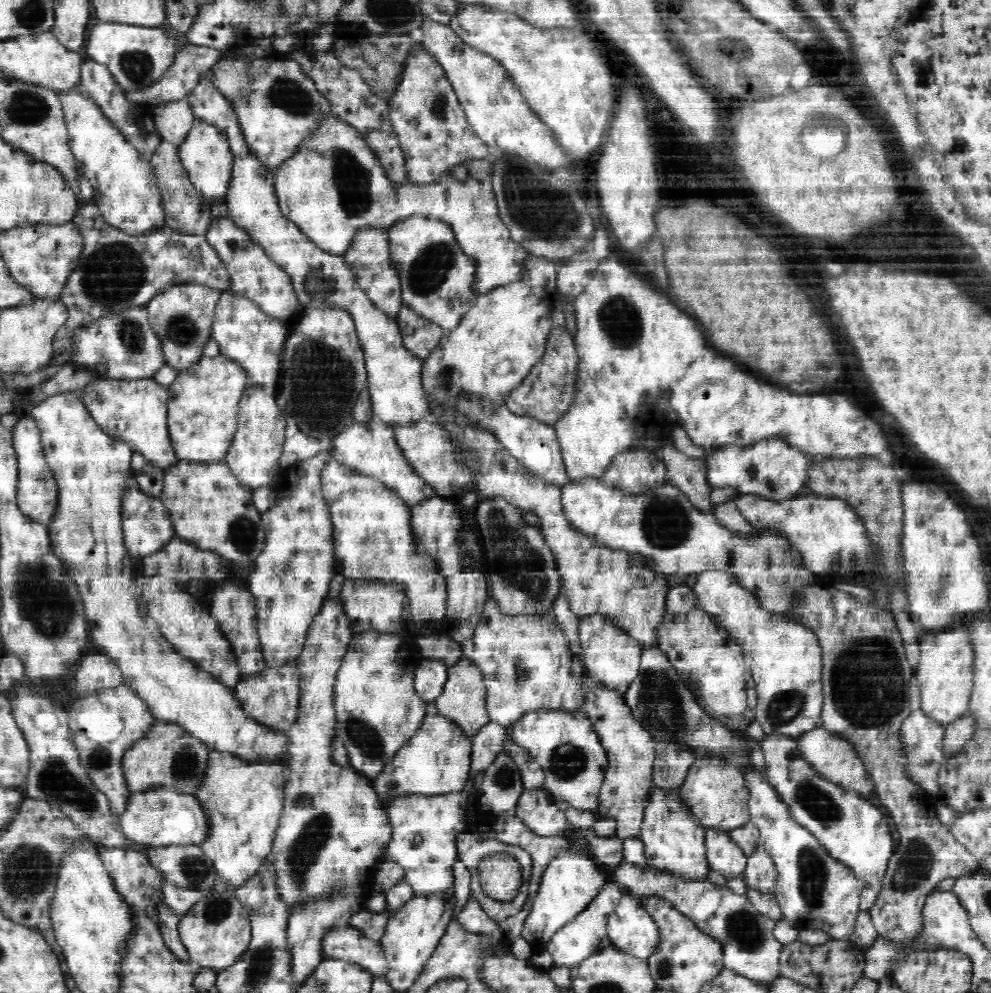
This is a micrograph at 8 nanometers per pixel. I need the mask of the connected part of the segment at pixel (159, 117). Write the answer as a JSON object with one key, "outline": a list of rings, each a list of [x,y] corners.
{"outline":[[[188,98],[159,103],[153,107],[153,122],[165,141],[177,147],[186,140],[197,114]]]}

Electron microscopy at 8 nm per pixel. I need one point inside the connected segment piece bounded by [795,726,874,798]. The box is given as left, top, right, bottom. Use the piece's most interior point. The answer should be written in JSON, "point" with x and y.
{"point":[834,758]}

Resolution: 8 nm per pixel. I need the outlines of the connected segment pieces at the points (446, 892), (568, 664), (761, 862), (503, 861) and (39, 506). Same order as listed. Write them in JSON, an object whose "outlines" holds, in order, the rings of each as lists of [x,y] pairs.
{"outlines":[[[[468,782],[462,792],[431,797],[411,796],[392,802],[387,809],[394,831],[387,855],[404,865],[405,881],[414,894],[442,898],[453,913],[458,904],[453,869],[458,857],[457,836],[463,832],[467,822],[465,806],[470,789]]],[[[490,599],[475,633],[463,647],[464,654],[483,675],[490,720],[506,726],[524,711],[537,707],[584,712],[588,703],[589,676],[586,672],[574,674],[572,660],[575,654],[571,642],[555,622],[554,615],[504,616]]],[[[762,840],[749,852],[744,878],[749,888],[773,890],[774,877],[777,873],[774,859],[768,855]]],[[[506,857],[492,858],[480,866],[480,882],[492,898],[508,901],[521,883],[517,862]]],[[[29,414],[17,417],[16,424],[12,427],[12,443],[18,462],[18,506],[28,516],[47,525],[57,504],[57,485],[54,475],[46,463],[40,430],[34,417]]]]}

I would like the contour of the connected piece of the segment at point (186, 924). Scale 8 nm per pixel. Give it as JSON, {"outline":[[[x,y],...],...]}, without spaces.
{"outline":[[[227,888],[219,893],[209,890],[196,902],[192,910],[181,918],[180,935],[190,953],[192,962],[200,968],[224,969],[248,951],[251,944],[251,919],[249,910],[236,898],[235,889]]]}

